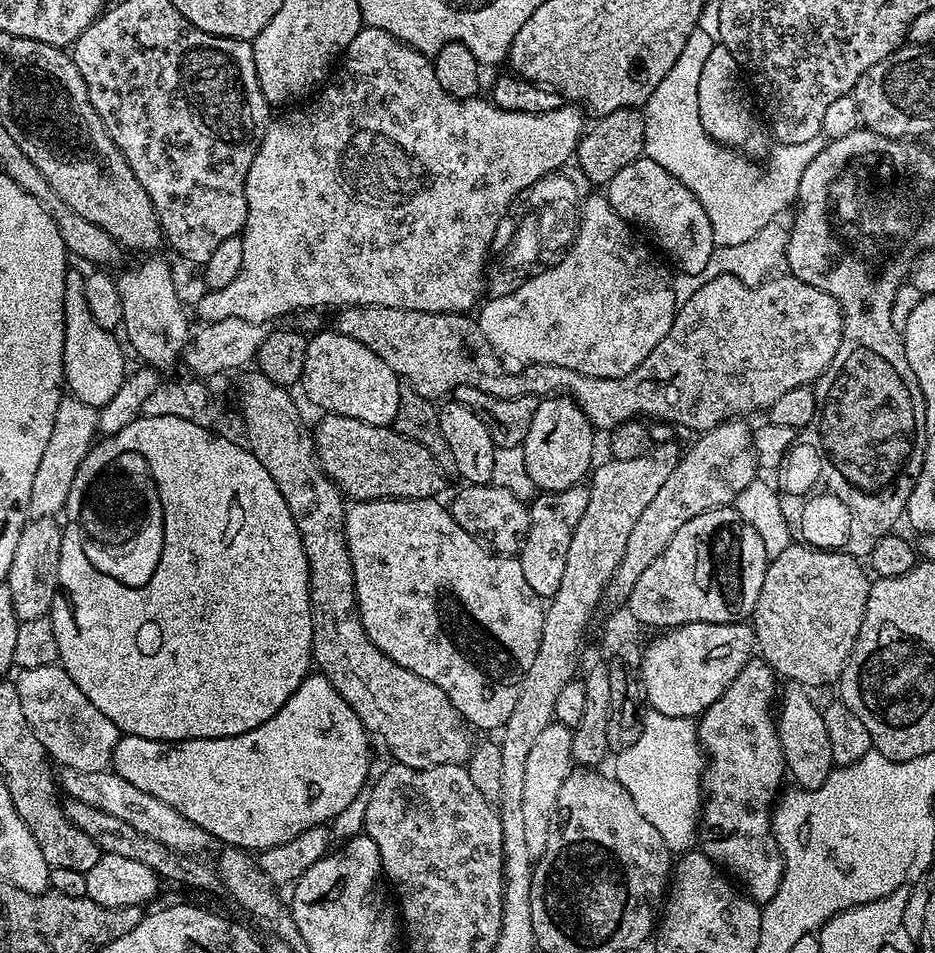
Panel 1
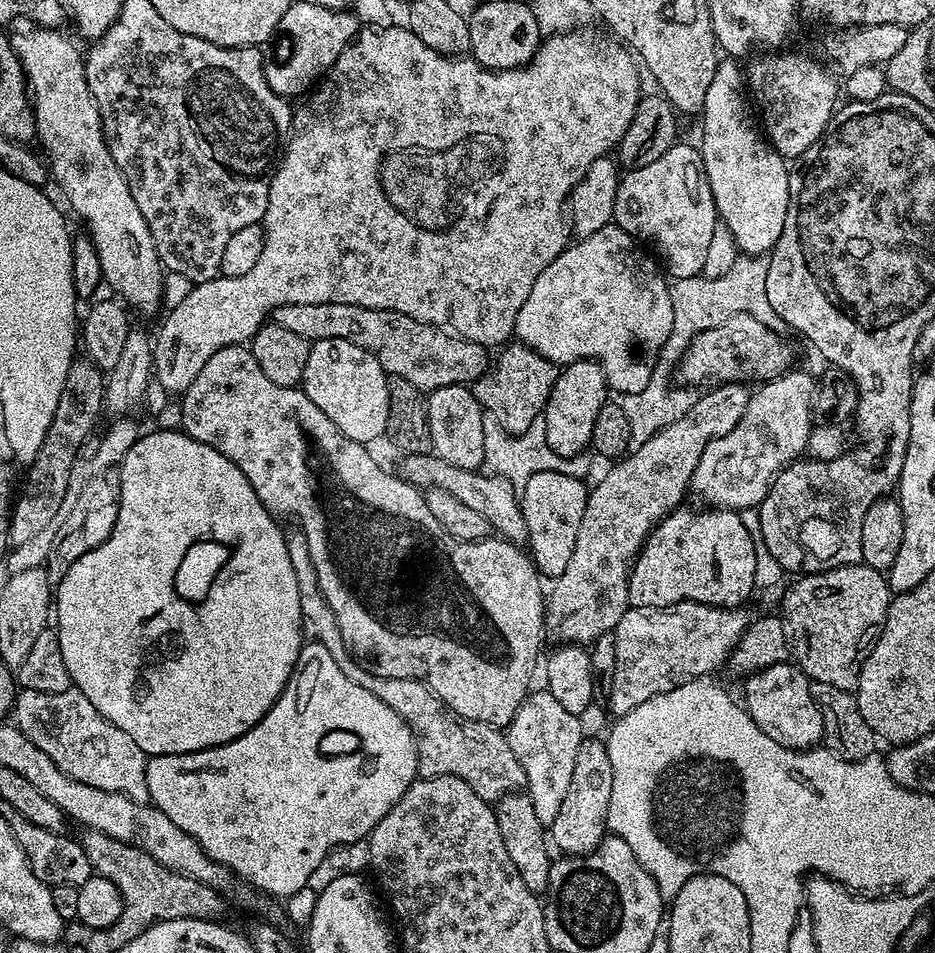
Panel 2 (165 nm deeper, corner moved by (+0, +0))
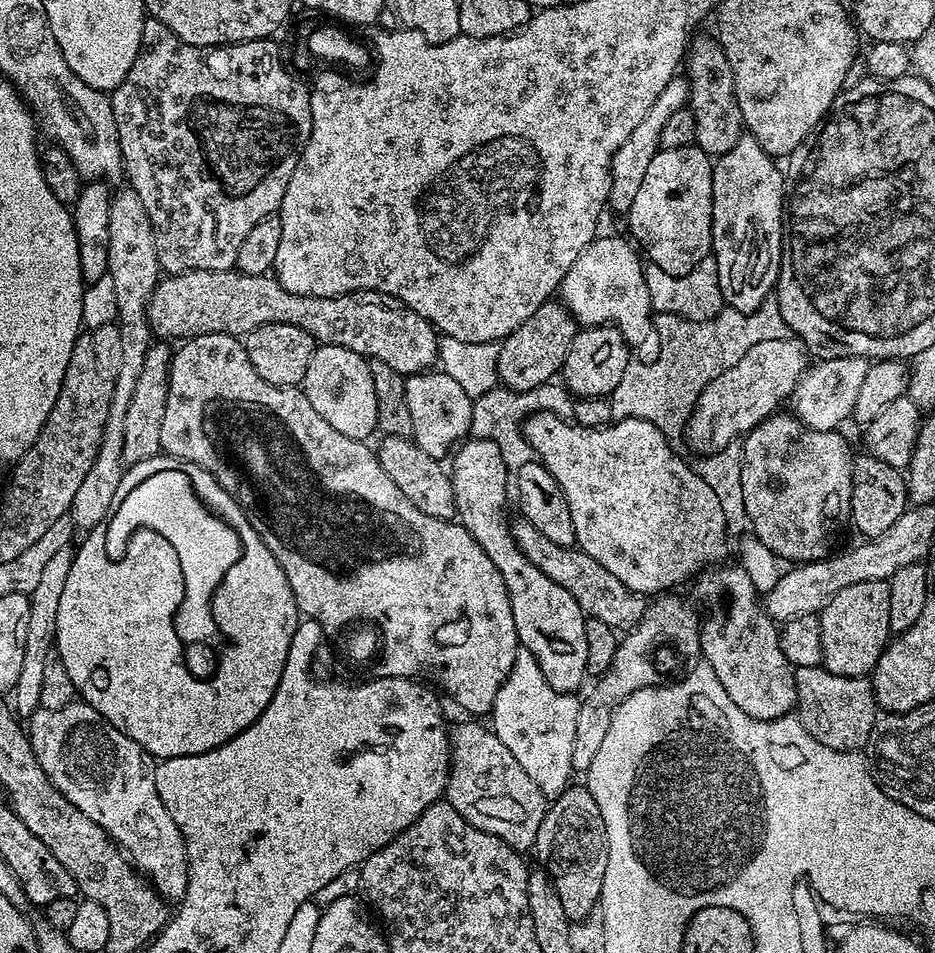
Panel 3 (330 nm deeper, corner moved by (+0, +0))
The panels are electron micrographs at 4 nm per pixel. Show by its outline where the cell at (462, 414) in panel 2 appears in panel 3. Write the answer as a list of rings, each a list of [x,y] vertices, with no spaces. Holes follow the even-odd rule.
[[[443,370],[419,372],[407,377],[404,385],[406,404],[410,406],[411,439],[419,448],[426,450],[430,458],[443,461],[457,445],[469,439],[473,397],[468,396],[466,390]]]

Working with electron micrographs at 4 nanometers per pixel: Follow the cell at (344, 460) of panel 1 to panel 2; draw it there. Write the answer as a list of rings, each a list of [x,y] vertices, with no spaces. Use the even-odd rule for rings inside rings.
[[[435,454],[427,456],[405,455],[403,459],[398,472],[408,483],[421,490],[437,488],[438,490],[446,490],[446,494],[454,494],[454,498],[459,498],[466,507],[473,509],[478,514],[483,514],[486,522],[490,522],[493,533],[499,534],[511,544],[527,545],[526,518],[522,518],[518,488],[506,478],[488,476],[481,470],[462,470],[458,466],[450,466],[450,462],[446,462]]]

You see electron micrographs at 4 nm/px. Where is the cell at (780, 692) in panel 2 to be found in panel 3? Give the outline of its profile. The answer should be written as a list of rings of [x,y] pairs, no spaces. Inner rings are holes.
[[[739,566],[724,567],[705,570],[695,581],[697,598],[712,607],[702,620],[700,646],[703,659],[709,668],[714,669],[718,682],[722,682],[722,690],[730,694],[730,702],[734,702],[738,710],[750,714],[755,720],[781,720],[797,707],[797,702],[796,674],[780,645],[780,628],[762,607],[761,597],[746,570]]]

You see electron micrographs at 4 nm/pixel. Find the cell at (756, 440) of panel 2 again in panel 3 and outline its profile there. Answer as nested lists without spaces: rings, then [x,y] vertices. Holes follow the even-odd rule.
[[[839,354],[833,360],[824,360],[821,364],[813,363],[804,373],[790,397],[791,415],[806,427],[818,431],[837,431],[844,419],[851,417],[856,410],[858,394],[862,382],[866,382],[870,364],[863,356]]]

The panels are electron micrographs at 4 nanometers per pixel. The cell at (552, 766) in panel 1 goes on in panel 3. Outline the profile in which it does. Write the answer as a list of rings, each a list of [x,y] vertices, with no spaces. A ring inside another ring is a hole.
[[[526,650],[517,652],[514,658],[514,666],[502,682],[502,690],[498,690],[498,698],[494,702],[490,713],[490,727],[498,738],[502,738],[502,746],[518,758],[518,763],[522,765],[522,770],[530,774],[530,778],[538,785],[538,790],[546,798],[561,796],[570,786],[570,778],[573,779],[572,755],[574,754],[574,730],[578,726],[578,710],[581,701],[571,692],[559,692],[546,682],[546,674],[538,670],[538,662],[534,654]]]

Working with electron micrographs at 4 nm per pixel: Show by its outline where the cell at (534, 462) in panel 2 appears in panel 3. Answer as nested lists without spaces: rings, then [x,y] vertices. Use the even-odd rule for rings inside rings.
[[[549,382],[534,390],[518,392],[512,389],[497,386],[490,391],[477,396],[472,401],[471,410],[471,437],[494,441],[500,447],[509,447],[508,444],[520,444],[522,434],[520,425],[533,412],[550,412],[564,419],[573,419],[575,399],[572,394],[558,382]]]

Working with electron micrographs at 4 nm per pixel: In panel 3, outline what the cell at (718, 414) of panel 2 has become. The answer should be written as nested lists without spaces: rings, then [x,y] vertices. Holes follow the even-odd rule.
[[[774,338],[773,340],[763,340],[746,350],[738,362],[726,374],[714,378],[705,386],[692,416],[686,425],[686,437],[688,444],[692,448],[697,448],[700,454],[715,454],[723,452],[729,446],[748,435],[756,429],[759,424],[763,424],[769,416],[777,411],[780,403],[787,401],[793,390],[798,386],[798,382],[804,377],[806,369],[809,367],[810,359],[806,353],[805,345],[796,338]]]

